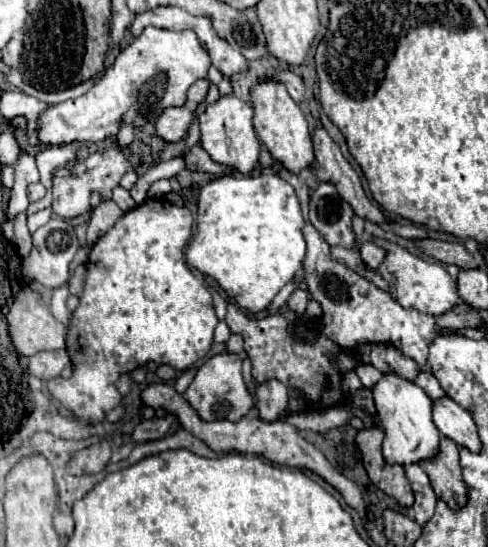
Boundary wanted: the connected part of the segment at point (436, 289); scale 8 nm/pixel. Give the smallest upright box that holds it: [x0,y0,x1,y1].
[373,238,459,318]

